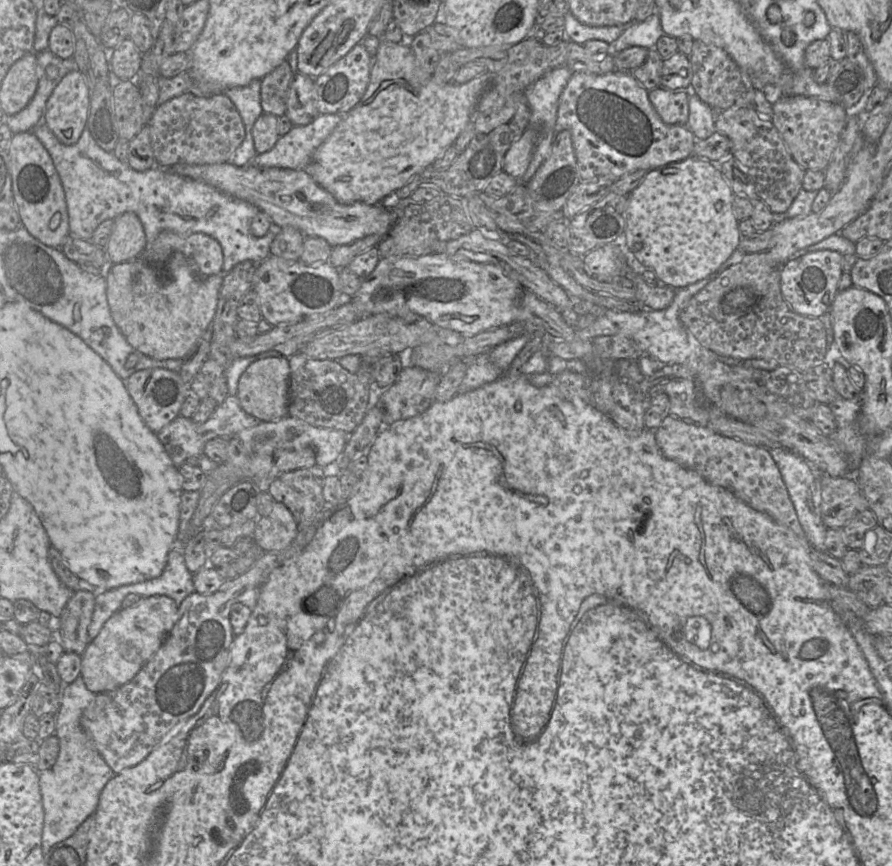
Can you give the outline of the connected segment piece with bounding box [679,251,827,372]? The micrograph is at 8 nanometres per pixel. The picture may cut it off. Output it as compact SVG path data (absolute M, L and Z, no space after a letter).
M766 251L746 254L741 262L734 264L728 269L726 269L714 281L706 285L702 290L696 293L688 301L687 304L685 304L685 306L679 312L679 320L681 324L689 333L691 333L696 338L696 340L703 347L724 357L730 357L738 360L747 360L747 359L775 360L780 366L794 369L799 372L806 372L816 364L824 362L824 358L827 353L827 340L825 327L819 318L810 318L794 312L788 305L788 303L784 300L780 287L782 266L783 265L779 265L777 262L773 261Z

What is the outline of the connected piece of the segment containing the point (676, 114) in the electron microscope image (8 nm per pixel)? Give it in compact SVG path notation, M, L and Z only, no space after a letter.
M660 87L649 91L649 101L665 124L685 126L689 115L689 96L680 90Z

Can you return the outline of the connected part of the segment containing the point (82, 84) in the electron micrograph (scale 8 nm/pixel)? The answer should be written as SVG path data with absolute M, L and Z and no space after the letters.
M79 70L66 74L46 103L43 123L65 145L75 144L87 124L90 89Z

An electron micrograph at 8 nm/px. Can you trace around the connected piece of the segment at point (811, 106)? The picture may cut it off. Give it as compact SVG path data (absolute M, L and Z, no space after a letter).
M803 95L781 96L773 104L772 123L792 158L804 171L826 170L839 143L847 119L846 109L842 105L816 97Z

